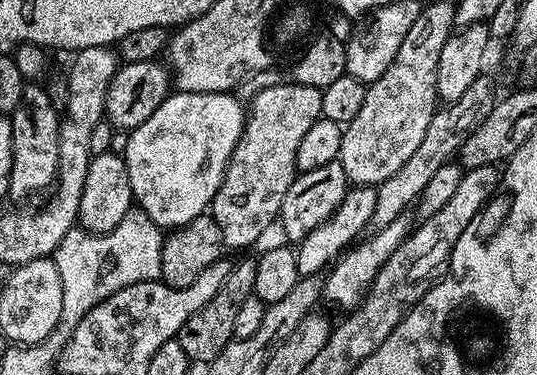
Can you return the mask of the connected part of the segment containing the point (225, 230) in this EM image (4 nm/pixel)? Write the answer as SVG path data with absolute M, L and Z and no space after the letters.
M289 81L289 83L276 83L273 87L264 87L252 99L252 104L248 107L248 115L246 111L246 118L242 123L242 130L240 132L240 140L236 143L236 148L232 151L232 158L228 160L228 167L224 170L224 182L221 183L216 195L210 204L210 219L216 224L217 229L220 230L220 238L223 246L228 247L248 247L272 222L277 222L280 214L280 206L286 197L286 191L290 189L290 185L296 179L298 174L296 170L296 154L298 153L298 144L301 143L302 137L306 137L306 131L310 129L310 125L314 125L317 119L321 118L320 110L322 109L322 97L320 96L321 88L316 85L309 85L308 83L297 83Z

